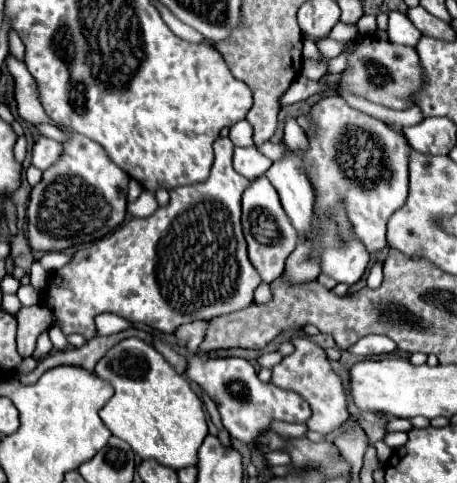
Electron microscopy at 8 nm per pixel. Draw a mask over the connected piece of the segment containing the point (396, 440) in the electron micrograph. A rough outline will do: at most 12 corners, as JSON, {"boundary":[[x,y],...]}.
{"boundary":[[392,432],[384,436],[392,450],[402,448],[408,440],[406,432]]}

